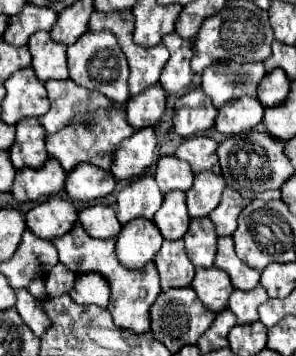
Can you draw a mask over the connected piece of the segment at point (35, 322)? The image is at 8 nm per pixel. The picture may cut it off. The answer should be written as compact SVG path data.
M16 289L16 311L24 319L24 323L32 329L36 337L40 337L46 327L50 325L48 315L42 309L42 301L38 301L34 295L30 295L28 289Z

